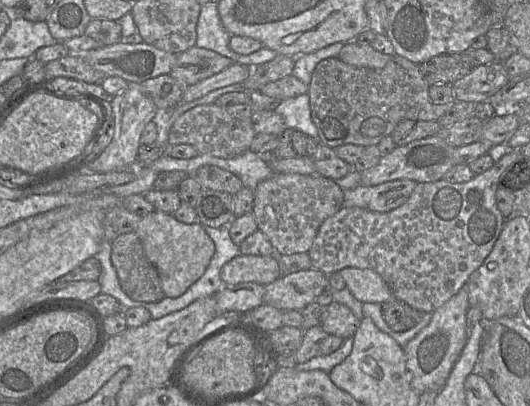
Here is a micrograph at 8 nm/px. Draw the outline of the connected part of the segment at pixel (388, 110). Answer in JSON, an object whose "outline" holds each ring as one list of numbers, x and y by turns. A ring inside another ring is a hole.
{"outline":[[393,55,382,68,355,67,338,58,320,61,313,71,308,88,311,118,318,130,320,143,331,148,347,144,377,146,403,120,438,121,450,105,434,105,429,99,429,87,418,64,399,55]]}

